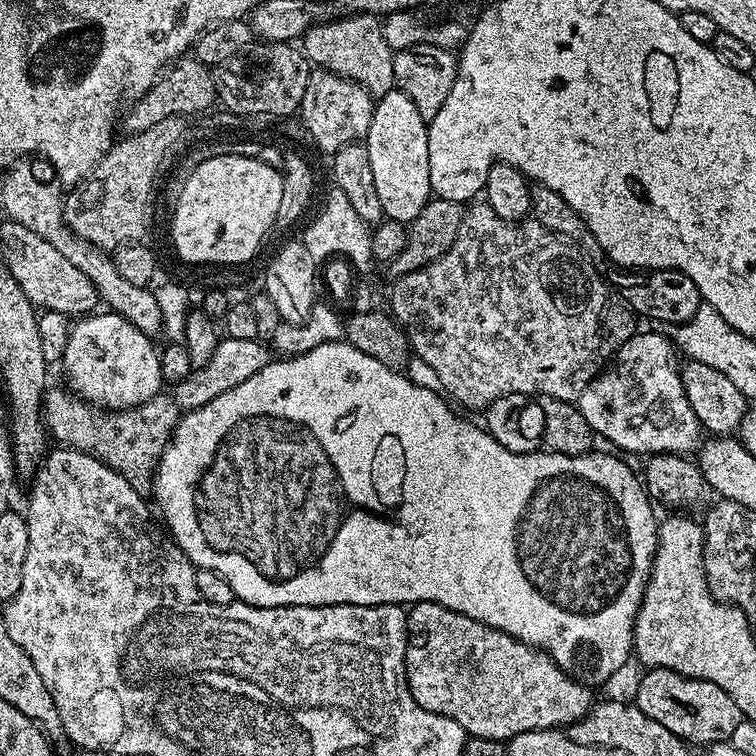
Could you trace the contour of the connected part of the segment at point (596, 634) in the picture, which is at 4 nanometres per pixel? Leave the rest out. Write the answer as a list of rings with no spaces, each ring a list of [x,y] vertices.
[[[347,342],[324,344],[300,355],[278,359],[258,370],[254,378],[246,378],[242,386],[218,394],[214,402],[185,411],[160,457],[154,488],[156,484],[160,491],[156,496],[160,512],[168,516],[162,524],[190,563],[222,574],[230,582],[236,600],[256,608],[331,604],[411,606],[434,602],[464,612],[486,626],[519,638],[523,644],[547,652],[569,674],[575,673],[584,656],[580,648],[592,651],[592,664],[602,679],[608,680],[623,670],[628,656],[630,660],[634,652],[632,635],[636,615],[656,556],[658,516],[652,513],[654,504],[641,477],[635,476],[631,466],[619,460],[619,455],[603,456],[599,450],[586,456],[567,456],[547,450],[514,454],[506,446],[498,446],[496,439],[479,423],[471,424],[455,416],[453,405],[441,393],[415,385],[403,371],[387,368]]]

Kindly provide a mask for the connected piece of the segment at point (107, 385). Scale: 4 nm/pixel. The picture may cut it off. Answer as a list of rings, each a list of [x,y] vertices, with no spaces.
[[[100,310],[77,319],[71,325],[62,359],[62,367],[68,375],[67,387],[81,400],[105,410],[145,404],[159,395],[164,386],[160,354],[152,342],[151,335],[111,310]]]

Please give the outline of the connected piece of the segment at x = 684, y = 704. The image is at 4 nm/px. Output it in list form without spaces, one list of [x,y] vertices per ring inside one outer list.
[[[649,668],[643,673],[640,685],[636,688],[634,702],[646,718],[654,718],[654,722],[662,722],[670,734],[689,745],[707,746],[731,741],[734,730],[738,730],[741,722],[738,702],[722,690],[722,686],[714,686],[709,680],[699,680],[678,674],[665,668]]]

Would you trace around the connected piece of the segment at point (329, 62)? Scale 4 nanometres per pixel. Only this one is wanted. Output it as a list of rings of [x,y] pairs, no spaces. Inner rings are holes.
[[[357,12],[345,14],[338,20],[316,24],[304,33],[302,51],[316,68],[327,68],[329,72],[361,84],[374,98],[385,96],[396,88],[392,61],[394,51],[384,37],[381,17]]]

